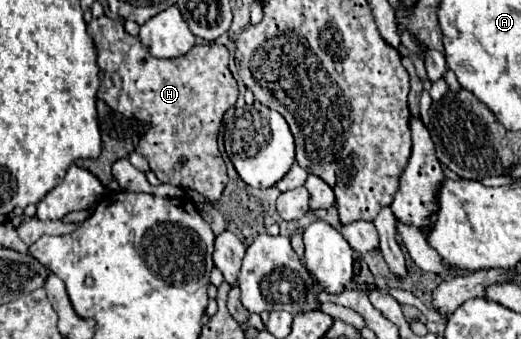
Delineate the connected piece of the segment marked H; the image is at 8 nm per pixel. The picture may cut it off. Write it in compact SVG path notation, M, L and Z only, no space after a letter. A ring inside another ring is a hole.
M107 16L91 20L87 24L87 32L97 48L97 66L101 80L97 98L105 100L113 110L125 114L127 118L137 116L137 120L149 124L149 130L139 140L139 152L147 158L155 176L165 184L195 190L207 202L217 202L227 184L227 170L217 144L219 128L223 114L237 102L237 82L229 70L229 50L223 44L207 42L195 44L187 54L183 54L183 58L159 60L147 54L141 40L127 34L121 22Z

